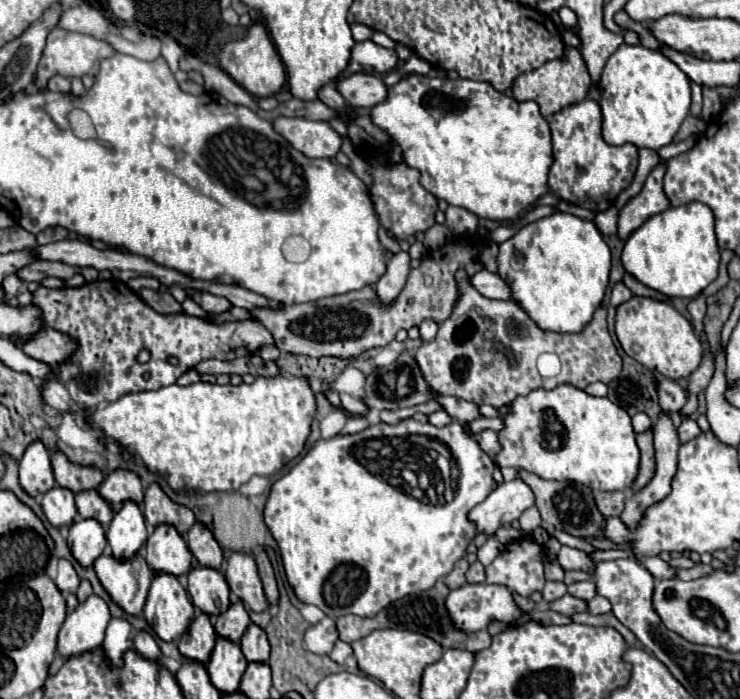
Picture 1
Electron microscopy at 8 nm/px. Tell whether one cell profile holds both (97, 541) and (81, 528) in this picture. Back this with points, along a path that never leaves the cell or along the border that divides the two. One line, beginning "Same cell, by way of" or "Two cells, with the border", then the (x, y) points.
Same cell, by way of (96, 536)

